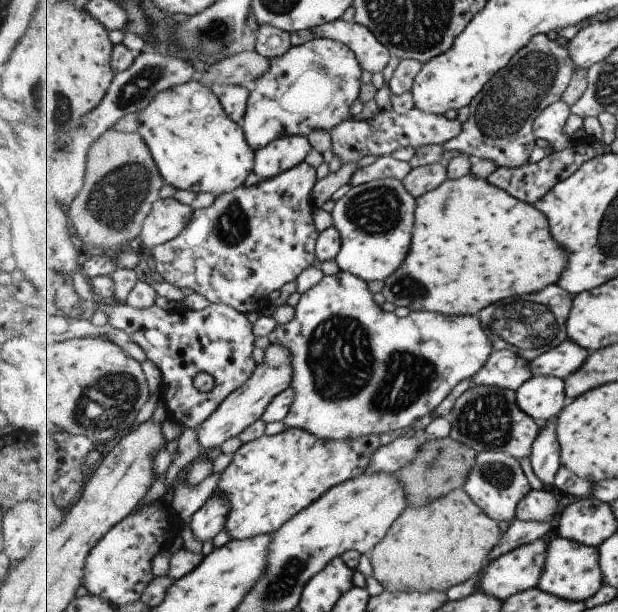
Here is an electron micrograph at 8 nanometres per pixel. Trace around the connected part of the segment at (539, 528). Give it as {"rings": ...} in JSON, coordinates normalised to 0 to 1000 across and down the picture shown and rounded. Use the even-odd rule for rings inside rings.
{"rings":[[[832,850],[812,873],[807,887],[794,897],[791,920],[803,917],[803,912],[812,910],[835,895],[854,887],[864,887],[864,884],[877,881],[877,877],[887,877],[887,871],[890,871],[887,853]]]}

